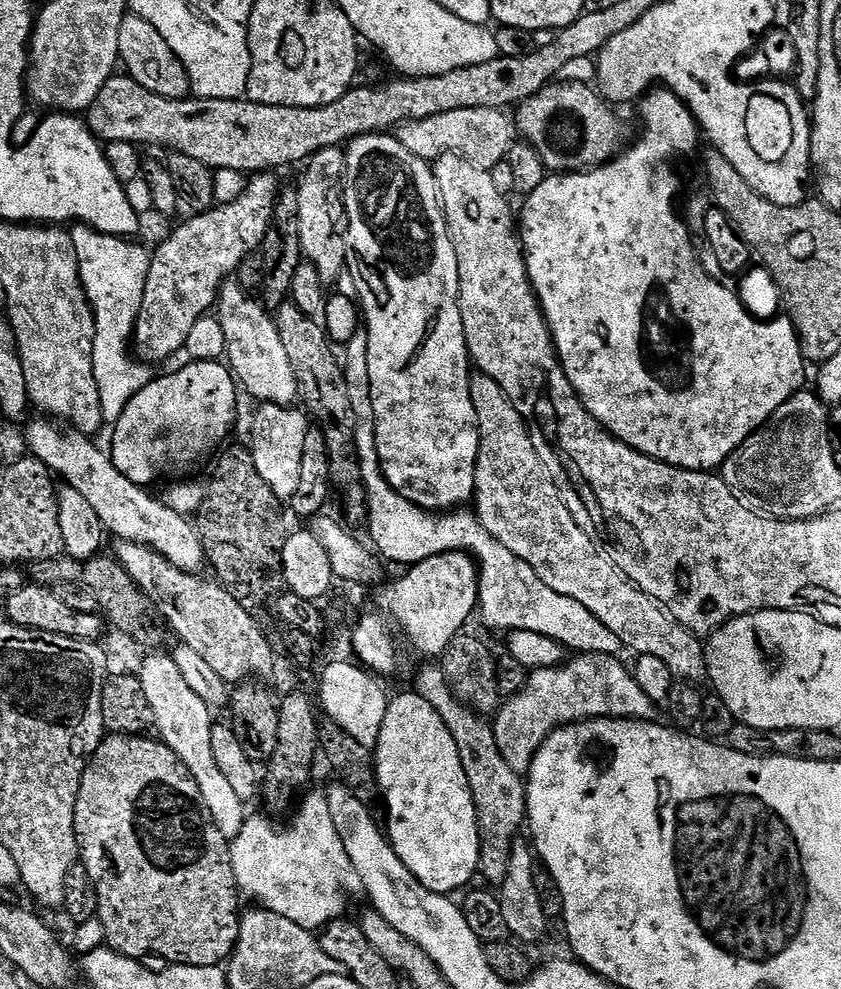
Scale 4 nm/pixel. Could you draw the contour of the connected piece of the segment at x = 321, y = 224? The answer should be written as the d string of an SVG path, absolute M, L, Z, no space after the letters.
M343 147L326 148L321 152L315 152L307 161L303 169L304 177L296 188L298 194L298 235L302 238L302 256L307 263L318 270L318 278L322 278L325 286L335 285L339 274L345 270L348 259L348 215L344 205L344 153Z

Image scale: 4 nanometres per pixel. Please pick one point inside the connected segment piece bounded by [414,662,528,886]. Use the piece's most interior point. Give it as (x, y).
(500, 795)

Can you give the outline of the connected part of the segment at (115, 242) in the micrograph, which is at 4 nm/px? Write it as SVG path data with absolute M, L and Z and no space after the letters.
M76 224L70 232L74 242L74 254L78 258L78 274L84 287L86 298L92 307L92 313L96 319L96 333L94 334L94 354L92 355L92 369L94 378L98 382L98 398L102 402L102 414L104 424L115 426L118 418L122 418L122 410L154 378L154 372L149 365L139 359L128 357L130 341L136 330L136 319L144 305L144 291L146 290L146 278L152 265L152 257L149 249L144 249L140 244L132 244L131 239L123 236L107 236L89 228L87 224Z

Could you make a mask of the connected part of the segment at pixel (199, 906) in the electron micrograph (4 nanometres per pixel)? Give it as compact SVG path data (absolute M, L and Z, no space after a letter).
M144 734L139 736L105 735L104 741L85 766L81 778L81 789L78 790L78 802L74 810L74 830L80 847L78 860L86 866L96 887L100 907L98 917L104 927L107 947L113 952L121 952L123 956L133 958L161 956L162 959L168 960L164 962L172 966L185 964L195 968L214 968L223 965L236 949L242 915L242 907L240 908L242 893L237 888L234 878L230 842L222 834L222 830L214 826L214 818L210 818L210 810L206 810L206 802L202 802L202 790L198 790L198 782L192 777L190 770L186 770L182 758L178 758L178 754L174 754L174 750L170 750L170 746L166 746L163 740L159 738L147 740L148 738Z

